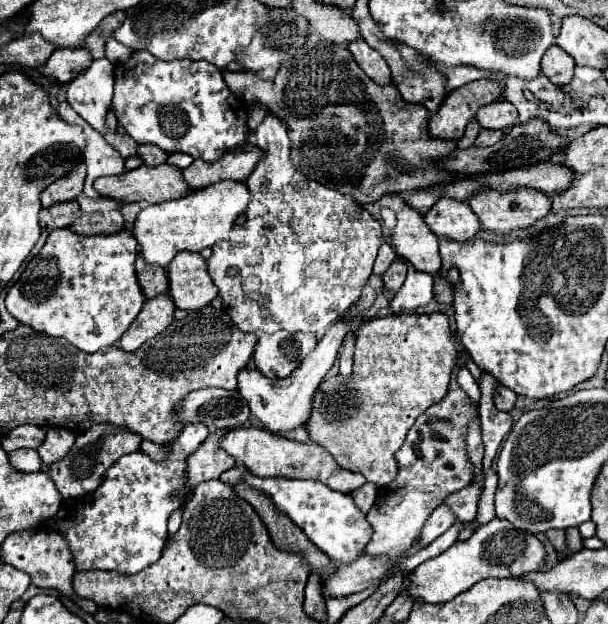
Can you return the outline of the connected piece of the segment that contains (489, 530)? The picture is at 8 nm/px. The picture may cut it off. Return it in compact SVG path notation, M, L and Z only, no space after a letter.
M492 518L488 524L476 528L466 542L452 544L444 554L430 558L412 570L404 580L404 592L408 592L408 596L414 600L434 604L446 602L484 578L520 578L526 572L540 570L544 558L544 544L534 534L514 530L510 522Z

